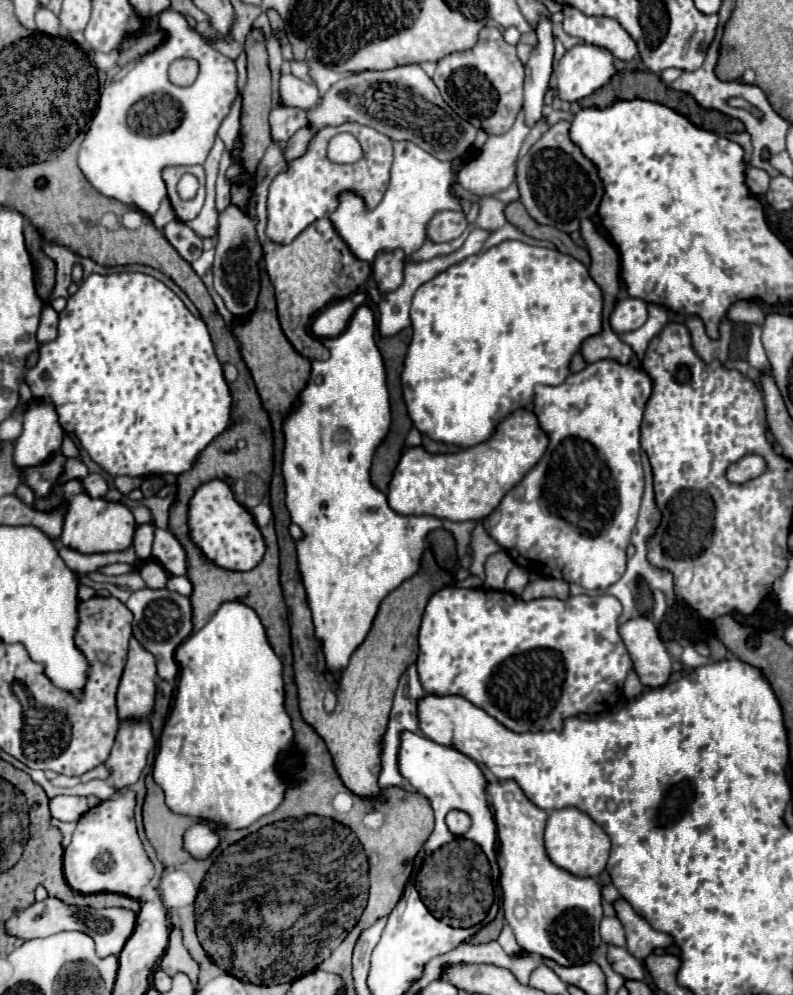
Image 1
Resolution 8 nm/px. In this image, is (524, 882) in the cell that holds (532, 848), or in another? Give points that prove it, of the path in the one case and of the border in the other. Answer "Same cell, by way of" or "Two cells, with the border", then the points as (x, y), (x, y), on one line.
Same cell, by way of (522, 865)

